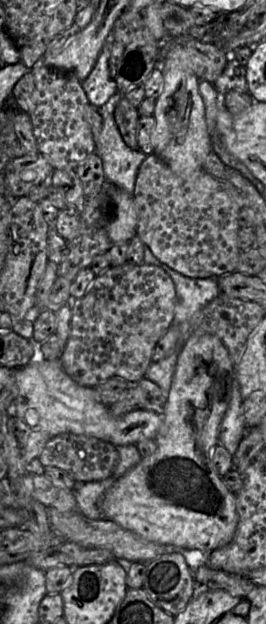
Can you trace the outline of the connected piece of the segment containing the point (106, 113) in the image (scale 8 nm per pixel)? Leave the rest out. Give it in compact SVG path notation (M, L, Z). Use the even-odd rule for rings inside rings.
M116 92L99 107L102 129L95 152L103 162L107 182L117 185L133 197L138 169L146 154L130 148L122 139L115 123L114 110L123 94Z

